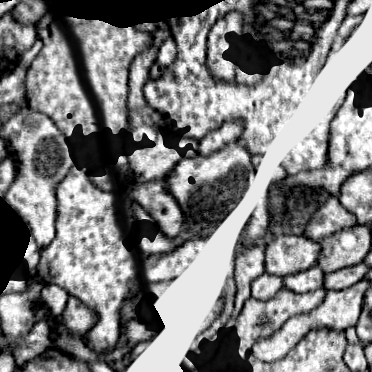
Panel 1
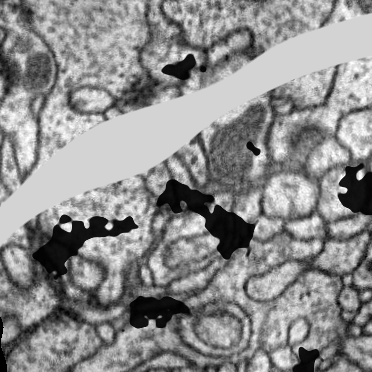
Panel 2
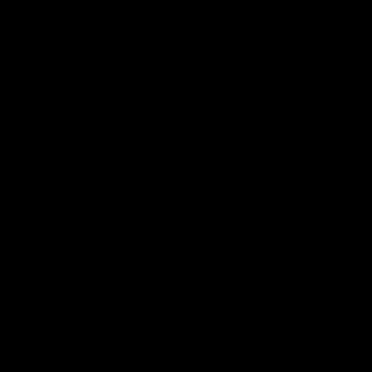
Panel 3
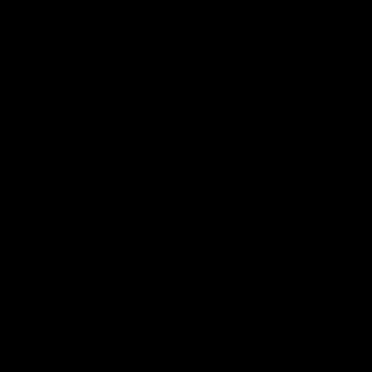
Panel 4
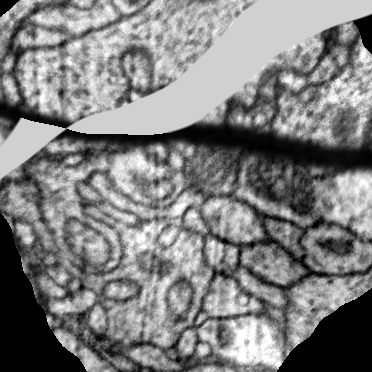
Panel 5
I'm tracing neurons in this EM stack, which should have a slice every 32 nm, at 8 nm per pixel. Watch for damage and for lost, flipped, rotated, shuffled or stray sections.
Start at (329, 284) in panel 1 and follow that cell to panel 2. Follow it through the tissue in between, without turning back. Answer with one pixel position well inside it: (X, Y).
(344, 229)

